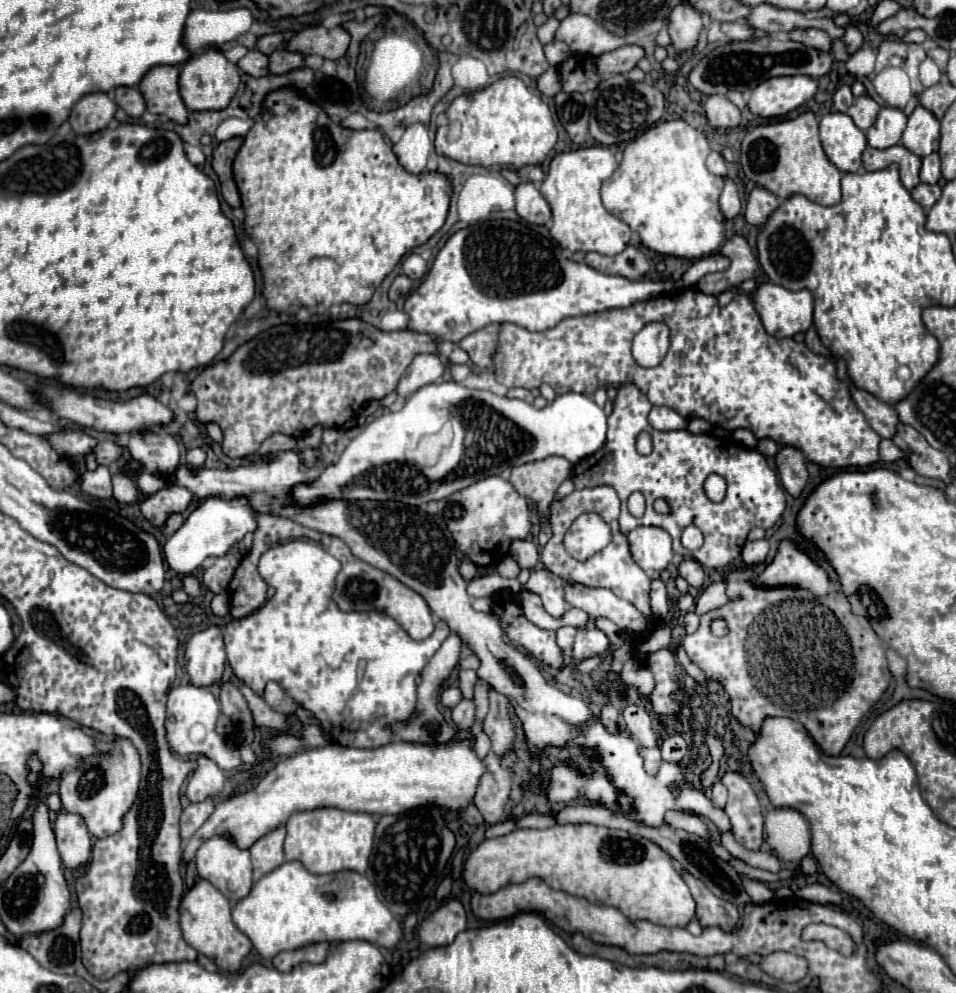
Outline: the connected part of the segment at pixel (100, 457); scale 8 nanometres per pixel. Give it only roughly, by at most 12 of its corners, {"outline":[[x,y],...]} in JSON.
{"outline":[[99,442],[91,454],[97,464],[111,466],[121,456],[115,442]]}

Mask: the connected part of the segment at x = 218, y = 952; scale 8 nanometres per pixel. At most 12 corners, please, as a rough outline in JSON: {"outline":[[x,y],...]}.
{"outline":[[199,878],[179,904],[183,938],[223,972],[241,968],[249,938],[229,900]]}

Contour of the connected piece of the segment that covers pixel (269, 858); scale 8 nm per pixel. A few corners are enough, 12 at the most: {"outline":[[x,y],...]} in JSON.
{"outline":[[285,826],[251,848],[253,880],[285,862]]}

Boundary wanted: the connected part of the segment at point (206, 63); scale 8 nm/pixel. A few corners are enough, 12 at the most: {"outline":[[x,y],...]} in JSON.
{"outline":[[221,50],[195,54],[179,76],[189,110],[223,110],[239,70]]}

